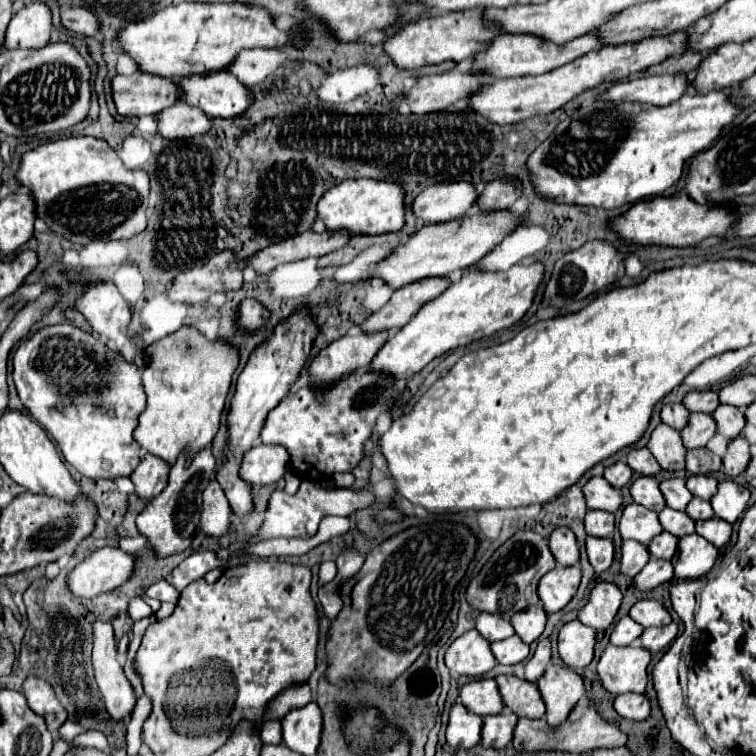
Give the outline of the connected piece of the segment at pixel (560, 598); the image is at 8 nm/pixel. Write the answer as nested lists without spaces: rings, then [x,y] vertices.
[[[577,565],[573,567],[555,567],[543,579],[539,581],[537,593],[543,603],[543,609],[547,613],[561,611],[577,593],[581,579],[581,569]]]

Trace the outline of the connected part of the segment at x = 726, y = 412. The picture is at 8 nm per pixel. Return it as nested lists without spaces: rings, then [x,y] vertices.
[[[719,405],[711,417],[715,419],[717,425],[717,433],[723,435],[725,439],[735,439],[739,435],[739,431],[745,427],[745,415],[737,409],[737,407],[729,407],[729,405]]]

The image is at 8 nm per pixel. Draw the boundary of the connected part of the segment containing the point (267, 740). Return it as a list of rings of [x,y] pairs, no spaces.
[[[267,721],[261,727],[261,741],[263,745],[271,745],[271,743],[281,743],[283,741],[283,733],[281,733],[281,723],[279,721]]]

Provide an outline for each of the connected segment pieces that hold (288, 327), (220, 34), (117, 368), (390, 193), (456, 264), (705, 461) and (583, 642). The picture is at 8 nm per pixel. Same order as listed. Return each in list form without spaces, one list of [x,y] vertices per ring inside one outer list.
[[[299,307],[287,321],[277,325],[273,337],[269,337],[263,345],[259,345],[251,353],[245,369],[241,371],[241,375],[237,379],[237,389],[231,399],[231,407],[229,407],[229,415],[227,415],[229,441],[223,447],[223,467],[217,469],[217,481],[223,487],[223,491],[229,499],[231,511],[235,515],[247,515],[255,509],[251,485],[243,483],[243,479],[239,479],[239,459],[243,459],[243,451],[253,447],[269,411],[287,395],[287,389],[299,379],[299,375],[305,367],[305,361],[309,357],[311,343],[313,343],[315,335],[317,335],[315,321],[311,319],[311,315],[305,307]]]
[[[187,1],[165,7],[163,11],[155,13],[151,19],[129,23],[125,29],[119,31],[117,41],[121,43],[121,51],[125,55],[129,55],[139,65],[141,71],[161,75],[167,79],[179,79],[179,77],[187,77],[187,75],[195,75],[195,73],[221,71],[243,49],[253,49],[253,47],[273,49],[273,47],[281,47],[287,43],[301,47],[305,43],[293,31],[279,31],[275,27],[273,19],[269,17],[267,9],[263,9],[263,7],[247,7],[247,5],[239,5],[239,3],[235,3],[235,5],[225,5],[225,3],[203,5],[203,3],[187,3]]]
[[[71,323],[43,327],[17,347],[13,355],[13,381],[31,417],[51,435],[51,439],[61,447],[63,457],[81,475],[91,479],[129,477],[139,465],[141,447],[133,439],[133,431],[137,427],[137,417],[145,409],[141,369],[127,363],[117,351],[109,349],[103,337],[89,335]]]
[[[347,179],[323,193],[317,203],[317,219],[325,225],[327,231],[347,231],[351,237],[399,231],[405,223],[403,197],[403,187],[397,183],[375,179]]]
[[[493,211],[493,213],[475,213],[471,217],[423,225],[417,233],[409,237],[407,243],[395,247],[379,267],[371,271],[367,281],[381,279],[391,289],[401,289],[409,283],[427,279],[427,277],[445,277],[451,271],[465,269],[479,259],[483,259],[495,245],[499,245],[523,219],[511,215],[509,211]]]
[[[707,447],[687,451],[687,461],[685,463],[687,463],[685,469],[691,475],[713,475],[721,469],[721,457],[717,457]]]
[[[571,621],[559,631],[559,655],[571,669],[583,669],[593,661],[595,631],[581,621]]]

